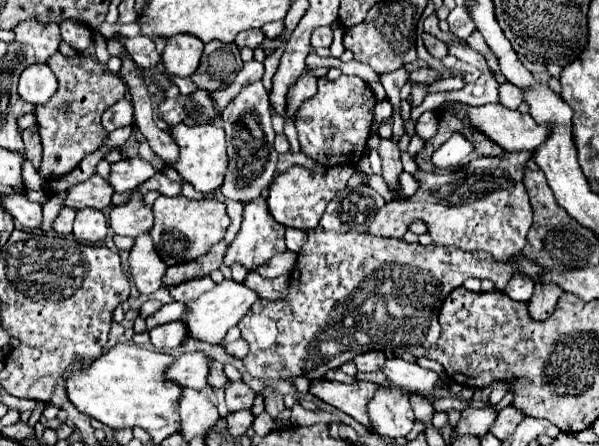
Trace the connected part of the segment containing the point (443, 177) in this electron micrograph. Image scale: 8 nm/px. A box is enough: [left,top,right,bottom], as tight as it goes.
[369,152,533,260]

